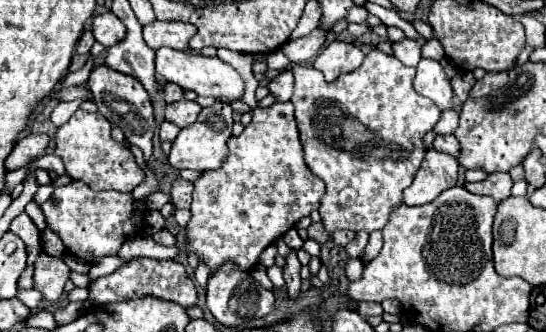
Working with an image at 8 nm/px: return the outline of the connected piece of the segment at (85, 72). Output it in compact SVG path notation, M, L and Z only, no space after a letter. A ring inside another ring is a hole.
M91 55L86 62L86 64L74 73L68 73L62 81L62 87L66 87L67 85L79 85L85 83L90 75L91 69L94 65L94 56Z

